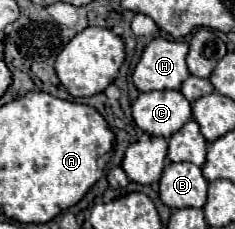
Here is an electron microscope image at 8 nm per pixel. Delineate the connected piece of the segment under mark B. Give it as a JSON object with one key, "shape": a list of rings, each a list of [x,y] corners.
{"shape":[[[167,163],[161,181],[159,197],[167,207],[203,207],[207,201],[207,179],[193,163]]]}

